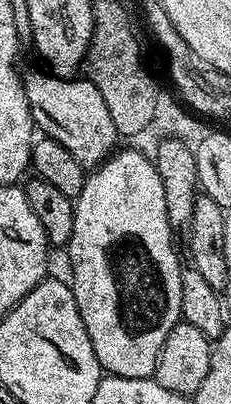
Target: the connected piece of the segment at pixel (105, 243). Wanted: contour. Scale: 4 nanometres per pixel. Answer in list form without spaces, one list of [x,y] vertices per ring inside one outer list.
[[[132,148],[117,150],[85,179],[82,194],[75,197],[74,203],[74,230],[66,245],[72,263],[70,283],[100,367],[122,378],[155,377],[162,342],[182,320],[182,263],[172,245],[174,233],[166,218],[166,194],[162,194],[162,178],[155,163]]]

